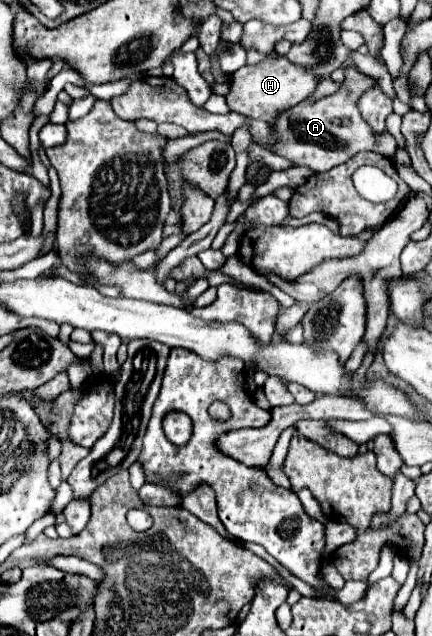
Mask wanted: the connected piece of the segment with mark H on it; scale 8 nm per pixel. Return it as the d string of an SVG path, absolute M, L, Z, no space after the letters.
M279 57L279 59L263 61L261 65L255 65L255 67L245 65L245 67L237 69L233 73L231 89L225 95L225 99L227 99L227 105L231 111L247 115L251 119L261 119L269 125L275 125L277 117L285 109L291 109L293 105L307 99L315 91L317 83L319 83L319 77L315 73L293 65L285 57Z

